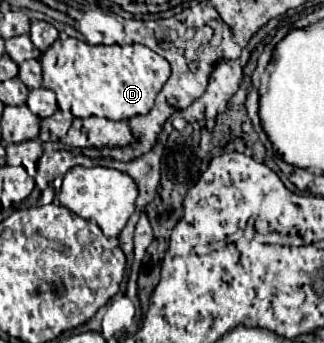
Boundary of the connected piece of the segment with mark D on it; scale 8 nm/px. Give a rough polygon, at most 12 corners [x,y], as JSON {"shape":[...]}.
{"shape":[[52,43],[40,63],[82,119],[146,115],[170,63],[144,45]]}

